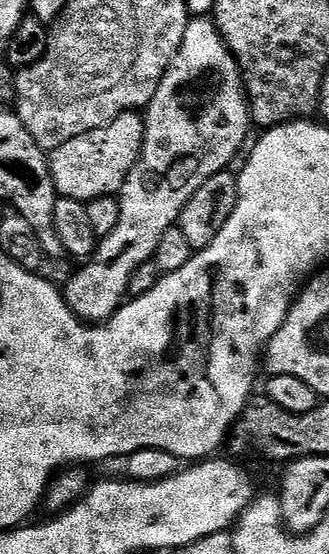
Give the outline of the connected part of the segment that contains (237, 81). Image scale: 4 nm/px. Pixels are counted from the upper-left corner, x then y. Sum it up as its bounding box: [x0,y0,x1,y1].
[62,18,250,321]

